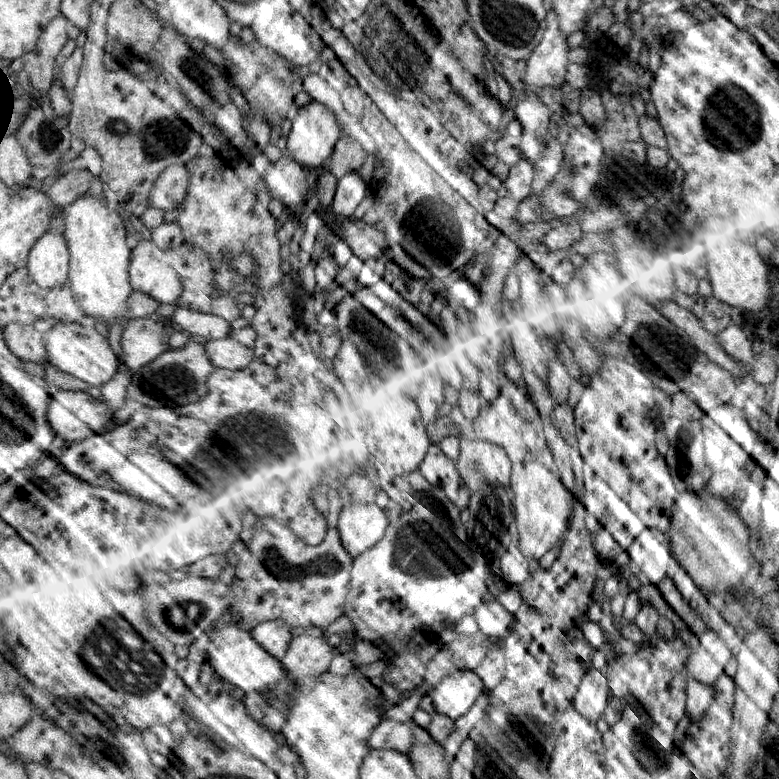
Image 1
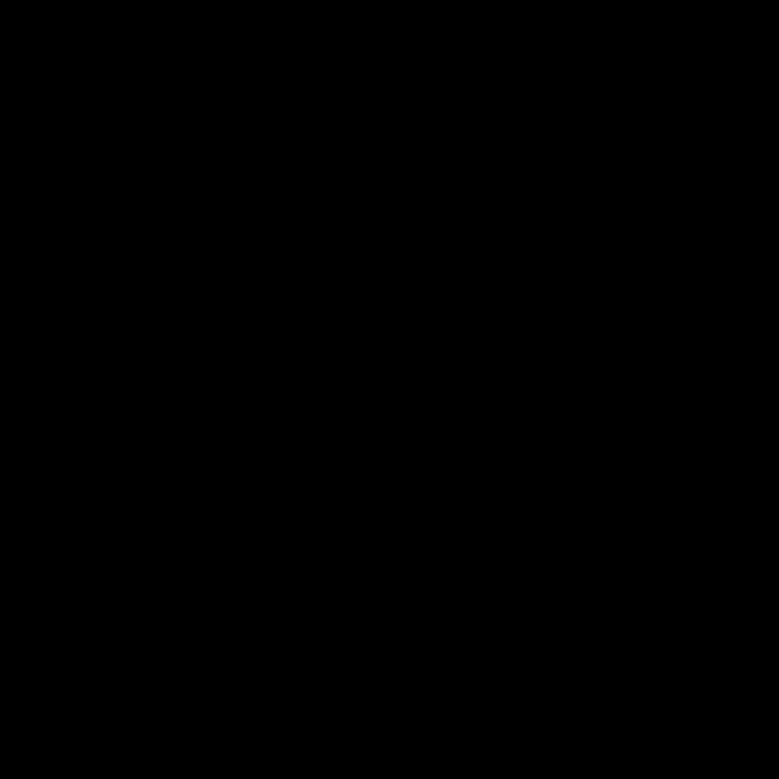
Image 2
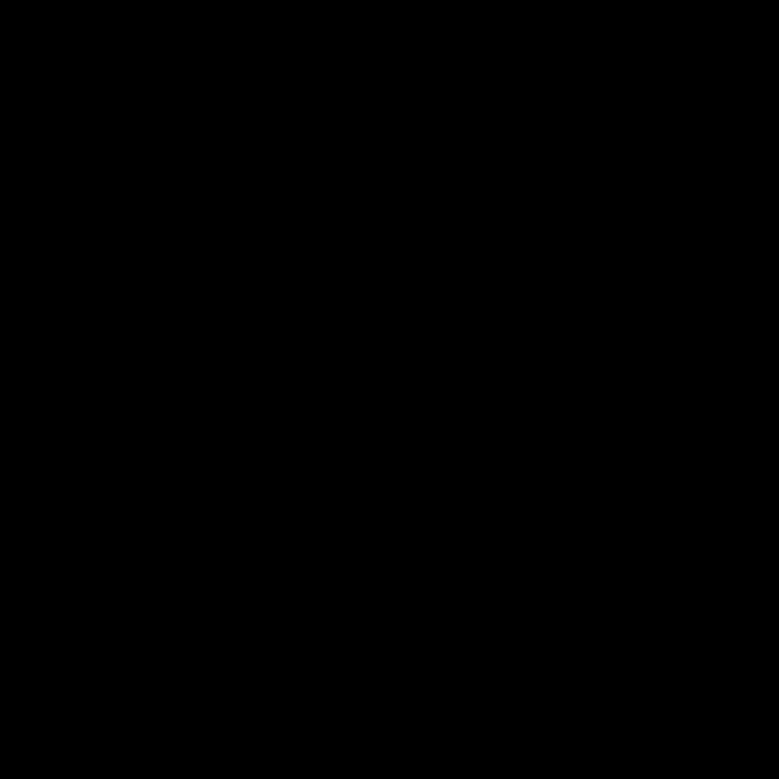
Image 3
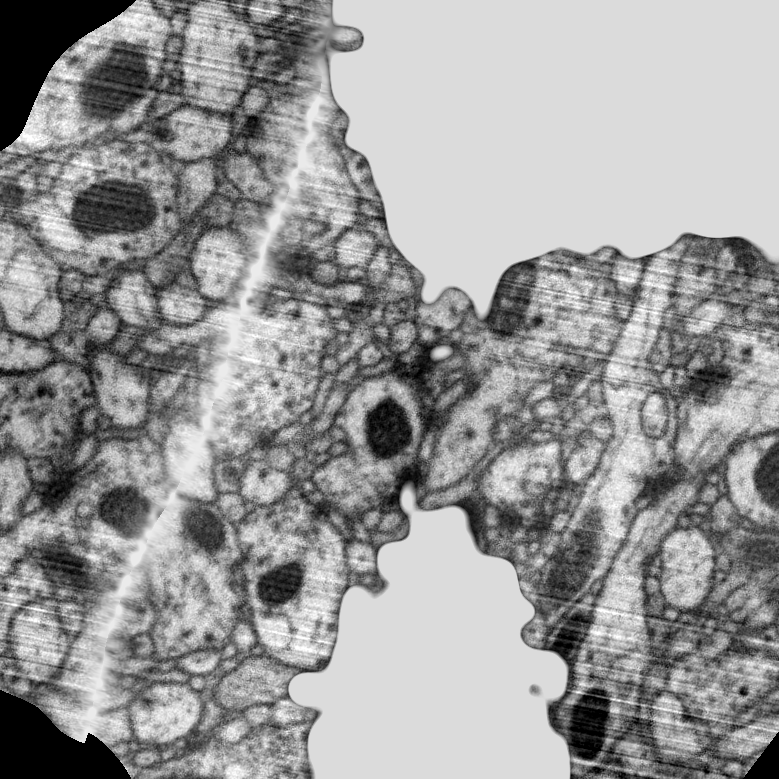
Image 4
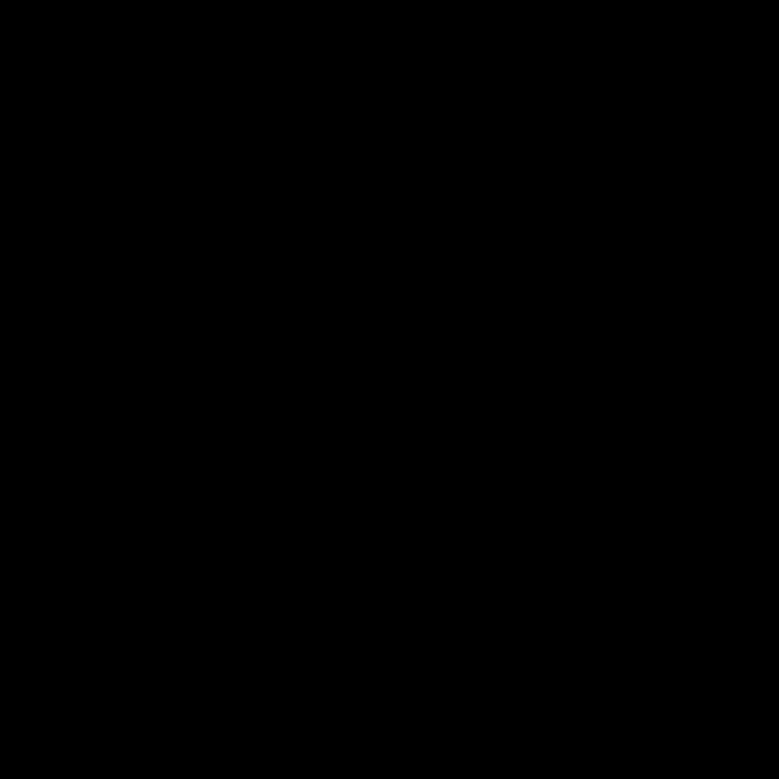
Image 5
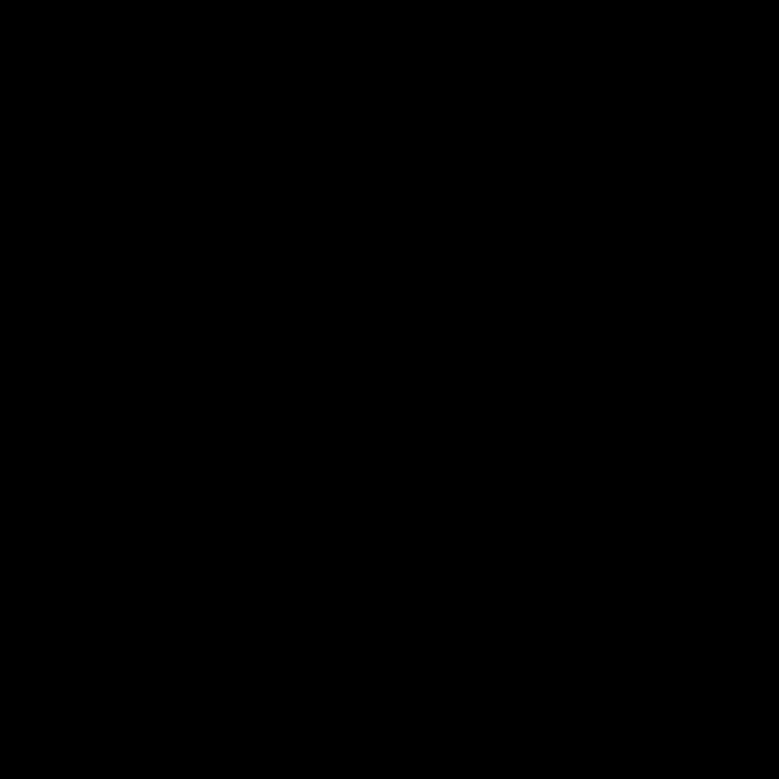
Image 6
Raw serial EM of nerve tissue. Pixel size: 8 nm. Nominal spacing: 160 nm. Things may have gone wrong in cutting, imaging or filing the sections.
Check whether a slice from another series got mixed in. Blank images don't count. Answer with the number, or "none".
none

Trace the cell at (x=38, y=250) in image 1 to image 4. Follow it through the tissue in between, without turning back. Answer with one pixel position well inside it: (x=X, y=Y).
(x=192, y=135)

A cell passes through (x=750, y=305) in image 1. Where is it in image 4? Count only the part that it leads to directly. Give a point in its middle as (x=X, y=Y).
(x=688, y=558)

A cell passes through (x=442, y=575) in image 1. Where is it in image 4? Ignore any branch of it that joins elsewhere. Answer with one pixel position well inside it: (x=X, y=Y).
(x=200, y=590)

